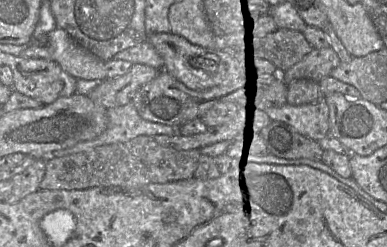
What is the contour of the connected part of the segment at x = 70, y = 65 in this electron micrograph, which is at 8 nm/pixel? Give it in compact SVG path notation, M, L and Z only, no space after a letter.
M58 27L38 39L31 40L20 57L54 61L75 79L106 79L104 62L80 47L66 31Z

